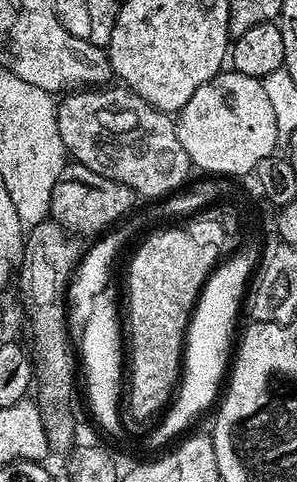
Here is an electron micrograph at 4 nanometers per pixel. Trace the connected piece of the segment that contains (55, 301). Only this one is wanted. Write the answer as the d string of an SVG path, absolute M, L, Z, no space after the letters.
M45 220L37 223L37 227L26 230L23 242L23 255L21 264L17 269L17 285L19 293L23 296L23 309L27 312L27 325L31 328L31 345L34 360L37 362L37 400L41 411L41 423L45 423L45 435L49 435L52 454L66 455L76 444L75 417L71 414L71 392L75 385L71 380L77 377L77 357L73 352L71 331L68 328L68 286L72 274L80 262L80 238L62 229L57 222Z

